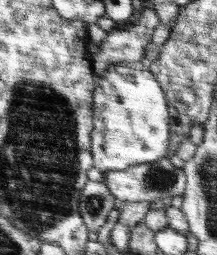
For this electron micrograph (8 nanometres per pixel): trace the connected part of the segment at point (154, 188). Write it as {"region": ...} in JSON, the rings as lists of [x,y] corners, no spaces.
{"region":[[[166,158],[154,163],[137,164],[124,170],[105,172],[104,182],[109,191],[124,202],[153,202],[159,199],[167,201],[167,197],[173,199],[177,195],[182,196],[186,185],[185,172],[173,166]]]}

